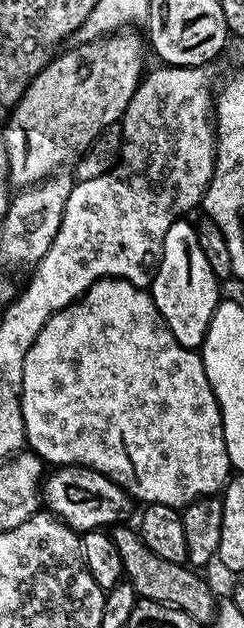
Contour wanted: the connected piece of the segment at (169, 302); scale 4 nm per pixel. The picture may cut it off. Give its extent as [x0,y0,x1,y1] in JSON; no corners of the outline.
[148,219,220,351]

